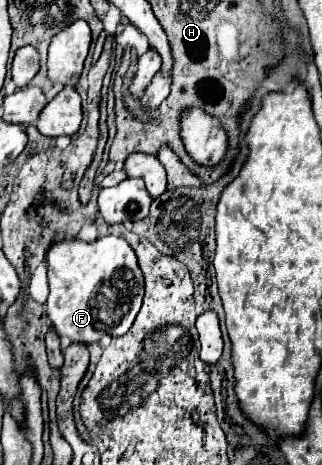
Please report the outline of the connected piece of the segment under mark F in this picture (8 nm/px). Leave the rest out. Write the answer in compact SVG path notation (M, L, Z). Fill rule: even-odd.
M102 236L94 242L62 240L50 246L48 254L48 284L50 294L46 312L54 330L72 342L98 342L112 326L120 324L130 314L130 326L140 310L144 296L144 276L138 268L136 254L120 236Z

